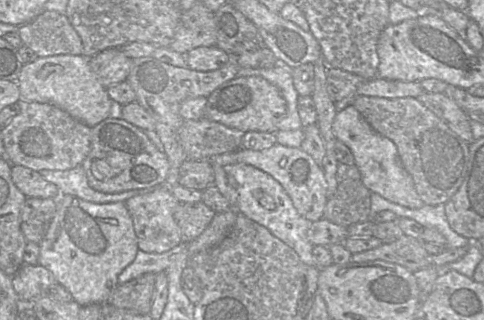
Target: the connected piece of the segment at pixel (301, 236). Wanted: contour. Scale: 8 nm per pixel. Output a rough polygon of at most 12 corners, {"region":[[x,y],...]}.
{"region":[[247,164],[238,182],[235,210],[316,266],[302,217],[282,185]]}

